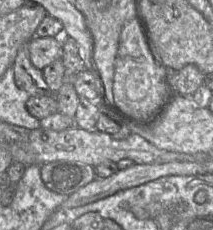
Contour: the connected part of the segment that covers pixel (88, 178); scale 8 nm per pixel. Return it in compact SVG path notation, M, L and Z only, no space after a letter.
M66 161L45 163L40 170L41 178L49 190L67 196L97 178L94 167Z

